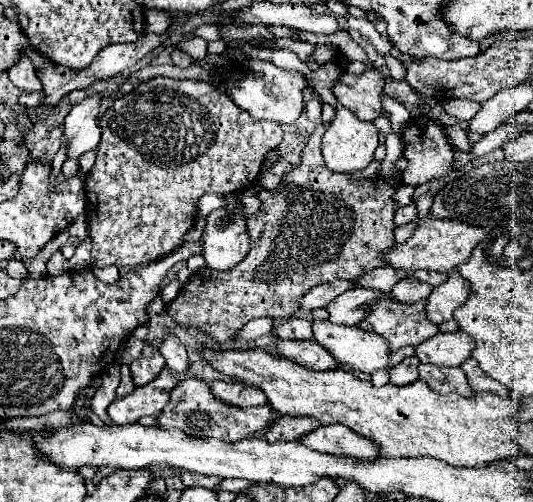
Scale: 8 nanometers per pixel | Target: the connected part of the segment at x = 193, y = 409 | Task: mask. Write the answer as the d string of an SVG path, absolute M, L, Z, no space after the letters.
M187 377L177 383L171 391L171 401L165 405L161 415L157 415L157 427L183 429L187 435L197 435L199 439L221 439L227 443L245 439L247 435L263 429L267 423L275 419L269 405L261 407L229 407L219 399L213 399L209 393L209 385L199 377Z

